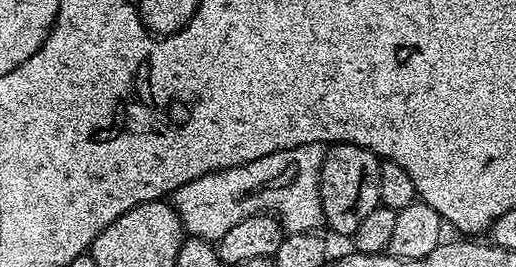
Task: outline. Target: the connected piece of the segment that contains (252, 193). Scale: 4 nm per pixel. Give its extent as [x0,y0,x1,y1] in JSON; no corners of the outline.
[169,143,327,243]

